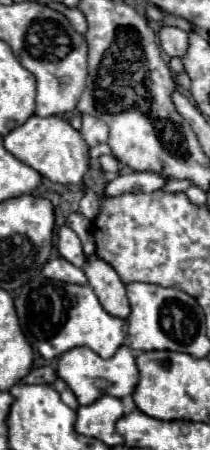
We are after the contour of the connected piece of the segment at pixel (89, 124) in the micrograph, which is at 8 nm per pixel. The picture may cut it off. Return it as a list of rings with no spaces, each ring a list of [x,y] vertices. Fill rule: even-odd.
[[[83,114],[81,120],[83,120],[81,136],[83,136],[83,140],[85,140],[89,146],[95,146],[95,144],[99,144],[99,142],[107,142],[107,138],[109,138],[109,128],[107,128],[107,124],[105,124],[103,120],[99,120],[99,118],[95,118],[95,116],[87,116],[87,114]]]

